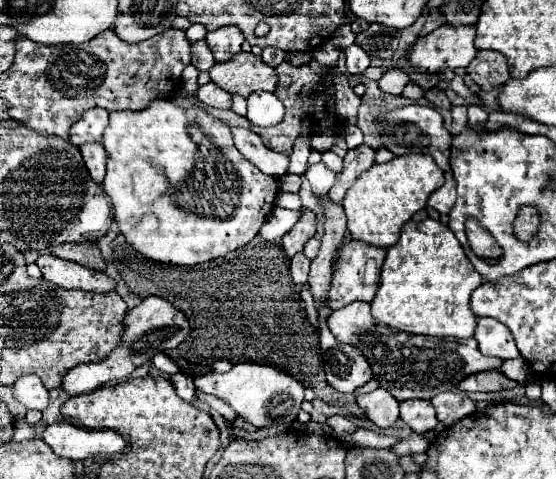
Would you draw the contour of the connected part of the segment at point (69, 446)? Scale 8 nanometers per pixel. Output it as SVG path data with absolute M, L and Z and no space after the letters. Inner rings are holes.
M66 421L48 425L42 433L42 439L52 447L58 457L70 459L74 463L110 457L126 447L126 441L120 437L120 433L88 431L82 427L74 427Z

